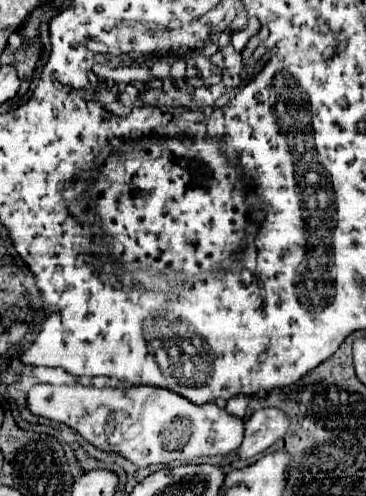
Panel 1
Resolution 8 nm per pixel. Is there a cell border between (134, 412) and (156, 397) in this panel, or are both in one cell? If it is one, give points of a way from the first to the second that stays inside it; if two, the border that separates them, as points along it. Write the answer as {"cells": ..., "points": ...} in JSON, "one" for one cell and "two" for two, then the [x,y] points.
{"cells":"one","points":[[142,396]]}

